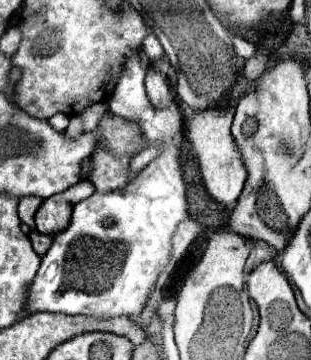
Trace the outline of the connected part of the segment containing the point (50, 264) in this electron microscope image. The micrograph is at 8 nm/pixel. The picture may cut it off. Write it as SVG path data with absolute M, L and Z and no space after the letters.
M136 48L128 62L124 64L122 76L108 100L110 110L116 116L132 116L134 120L140 120L148 144L164 144L164 152L150 162L138 178L132 180L122 192L108 192L98 194L94 192L90 198L78 202L72 212L72 220L66 230L52 236L52 246L44 254L40 270L36 274L36 280L32 282L30 294L28 294L28 312L62 312L62 314L90 314L90 316L134 316L140 314L152 286L156 284L158 276L164 272L166 264L170 262L172 254L172 234L176 226L188 218L188 204L186 204L186 182L180 172L180 140L184 136L182 132L182 114L176 106L174 112L160 112L152 108L146 88L144 88L144 76L150 68L150 58L142 48Z

